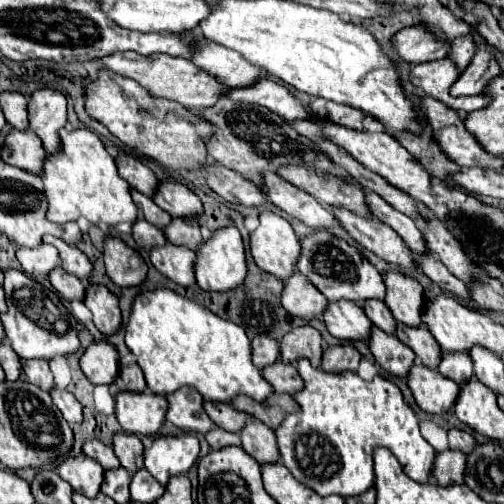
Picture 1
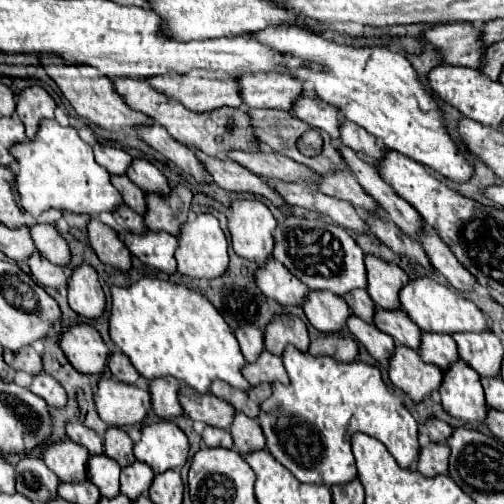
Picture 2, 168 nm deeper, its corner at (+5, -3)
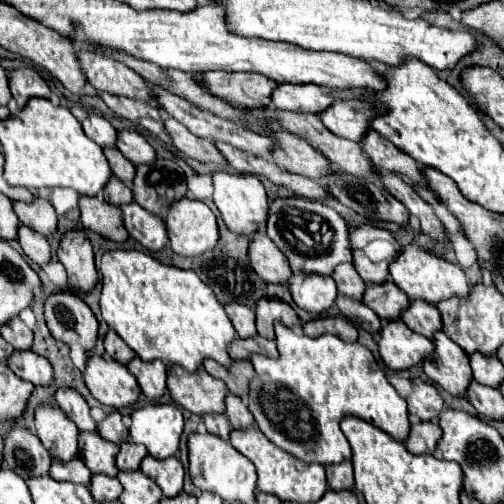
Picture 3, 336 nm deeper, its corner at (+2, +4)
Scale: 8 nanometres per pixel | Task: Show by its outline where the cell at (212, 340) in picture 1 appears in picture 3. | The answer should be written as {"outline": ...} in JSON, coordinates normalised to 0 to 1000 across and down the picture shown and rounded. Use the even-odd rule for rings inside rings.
{"outline":[[[224,494],[204,502],[200,510],[200,625],[220,653],[280,708],[284,716],[319,712],[327,720],[359,724],[375,736],[399,728],[407,708],[427,712],[438,724],[454,724],[458,708],[450,700],[450,685],[470,669],[442,605],[431,597],[427,581],[383,542],[379,534],[355,534],[343,526],[323,526],[284,498],[244,498]]]}

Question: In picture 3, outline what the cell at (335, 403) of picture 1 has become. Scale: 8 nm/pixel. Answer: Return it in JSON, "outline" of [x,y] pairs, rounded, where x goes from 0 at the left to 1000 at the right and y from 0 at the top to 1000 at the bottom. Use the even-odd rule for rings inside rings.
{"outline":[[[550,641],[546,645],[546,681],[554,708],[538,712],[526,704],[498,704],[494,716],[502,720],[506,748],[494,756],[494,792],[490,808],[506,827],[510,847],[522,855],[522,863],[542,875],[550,887],[565,891],[569,899],[585,903],[589,911],[601,911],[609,919],[677,919],[696,911],[696,887],[673,851],[673,835],[685,823],[708,823],[764,859],[772,859],[788,875],[804,875],[812,859],[812,819],[808,800],[792,780],[776,768],[764,740],[752,732],[740,700],[712,685],[712,681],[685,681],[669,665],[645,661],[637,669],[609,669],[589,665],[581,653]]]}

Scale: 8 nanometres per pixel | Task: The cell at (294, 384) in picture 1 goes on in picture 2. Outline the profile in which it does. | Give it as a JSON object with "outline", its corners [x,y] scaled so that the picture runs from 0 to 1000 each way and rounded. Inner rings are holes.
{"outline":[[[528,694],[516,702],[516,710],[508,718],[488,722],[480,742],[500,766],[512,766],[520,758],[528,758],[528,762],[544,762],[544,758],[571,762],[571,742],[567,742],[567,730],[560,722],[560,710],[528,698]]]}

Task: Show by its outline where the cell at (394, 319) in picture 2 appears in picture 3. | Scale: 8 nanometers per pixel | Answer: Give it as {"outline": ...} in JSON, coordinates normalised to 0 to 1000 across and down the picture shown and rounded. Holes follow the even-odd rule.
{"outline":[[[780,558],[728,565],[716,597],[724,597],[724,605],[756,629],[756,637],[792,633],[792,621],[812,609],[812,589],[804,589],[804,581],[796,581],[796,573],[780,565]]]}

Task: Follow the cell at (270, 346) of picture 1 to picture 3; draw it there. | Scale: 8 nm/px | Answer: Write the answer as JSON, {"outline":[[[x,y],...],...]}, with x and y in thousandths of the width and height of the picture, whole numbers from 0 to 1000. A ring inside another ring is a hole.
{"outline":[[[454,601],[454,605],[446,605],[446,621],[458,633],[458,641],[462,641],[462,649],[466,649],[466,657],[470,657],[470,665],[478,673],[490,673],[490,669],[506,669],[510,665],[502,613],[494,613],[490,605]]]}

